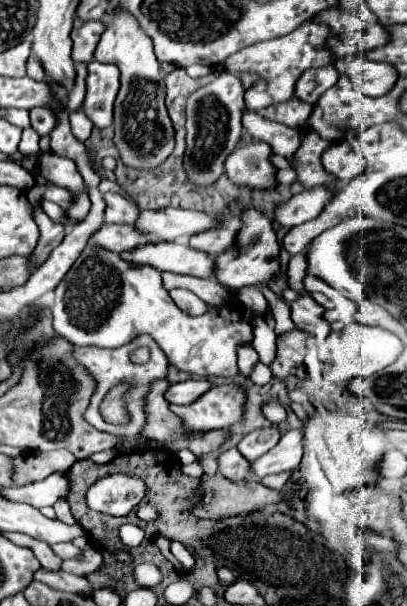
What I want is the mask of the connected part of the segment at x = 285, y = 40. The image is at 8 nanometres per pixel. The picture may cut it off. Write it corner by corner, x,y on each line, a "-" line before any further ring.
306,20
304,24
300,24
292,34
288,36
280,36
276,40
266,40
260,44
252,44
232,56
228,56
222,62
222,70
236,74
242,70
252,70
256,74
262,76
262,82
258,82
256,86
252,86
246,92
246,106
252,110
270,106
270,104
278,104
278,102
286,102
292,98
292,90
296,80
310,68
322,68
322,66
330,66
334,62
334,54
328,48
328,38
330,38
332,30
326,24
314,22
314,20

